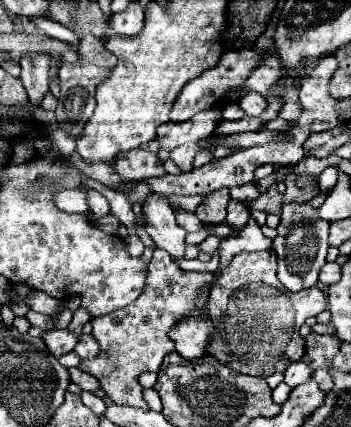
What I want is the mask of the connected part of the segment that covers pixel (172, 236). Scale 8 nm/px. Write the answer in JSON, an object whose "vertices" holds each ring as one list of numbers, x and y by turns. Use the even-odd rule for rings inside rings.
{"vertices":[[149,196,147,204,143,206,143,212,145,212,147,234,151,236,155,246,167,250,173,260,185,260,187,232,179,228,171,206,159,196]]}

